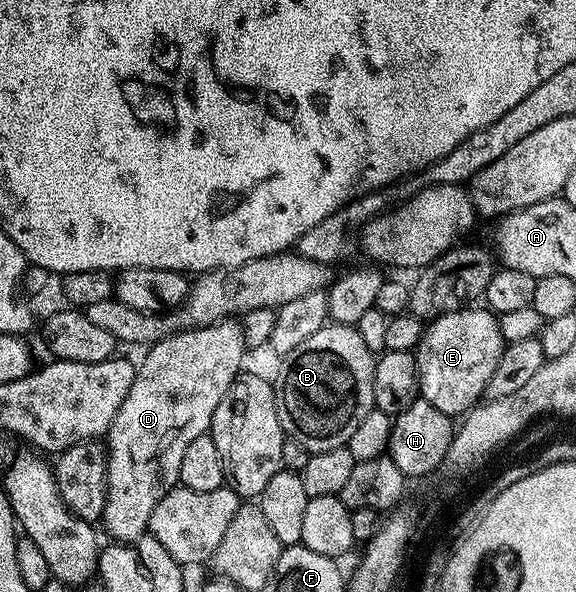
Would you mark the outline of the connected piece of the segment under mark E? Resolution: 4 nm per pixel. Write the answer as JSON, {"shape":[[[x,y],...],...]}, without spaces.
{"shape":[[[464,306],[458,312],[447,312],[430,321],[423,333],[423,341],[420,342],[415,352],[415,361],[419,367],[420,397],[433,406],[437,406],[437,410],[441,410],[446,416],[452,418],[470,412],[480,403],[481,397],[487,391],[489,378],[493,378],[499,365],[499,359],[503,357],[505,347],[505,339],[499,329],[496,313],[483,306],[471,307],[475,306]]]}

